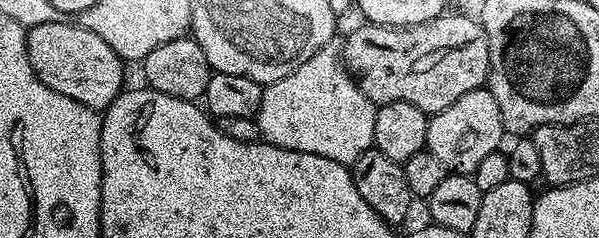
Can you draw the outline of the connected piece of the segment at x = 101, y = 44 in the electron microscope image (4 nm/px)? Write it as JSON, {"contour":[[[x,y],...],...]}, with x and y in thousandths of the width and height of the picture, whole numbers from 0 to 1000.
{"contour":[[[87,76],[82,92],[68,92],[68,109],[43,122],[45,223],[48,261],[82,361],[82,378],[95,378],[95,395],[109,395],[109,412],[122,412],[122,429],[135,429],[160,462],[177,462],[199,391],[207,382],[205,286],[209,261],[155,126],[139,118],[129,92],[114,92],[105,76]]]}

